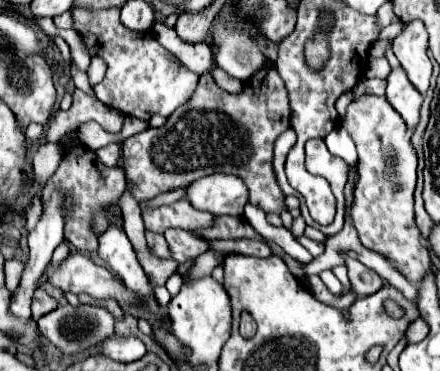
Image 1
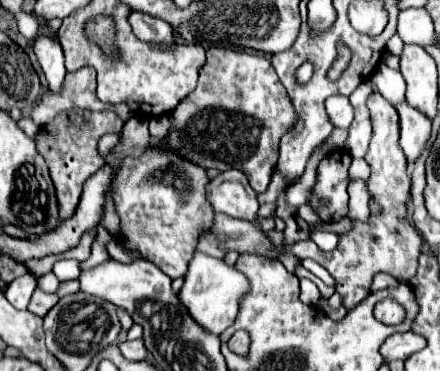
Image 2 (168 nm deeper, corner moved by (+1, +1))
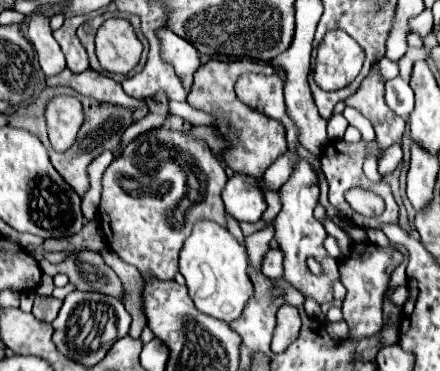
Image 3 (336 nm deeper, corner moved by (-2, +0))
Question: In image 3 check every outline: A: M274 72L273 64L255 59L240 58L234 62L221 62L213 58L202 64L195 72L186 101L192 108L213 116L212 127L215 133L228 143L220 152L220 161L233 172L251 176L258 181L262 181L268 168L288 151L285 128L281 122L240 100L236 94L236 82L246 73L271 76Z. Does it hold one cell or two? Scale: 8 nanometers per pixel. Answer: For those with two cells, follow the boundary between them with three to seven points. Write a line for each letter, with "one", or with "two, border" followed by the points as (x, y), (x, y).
A: one

